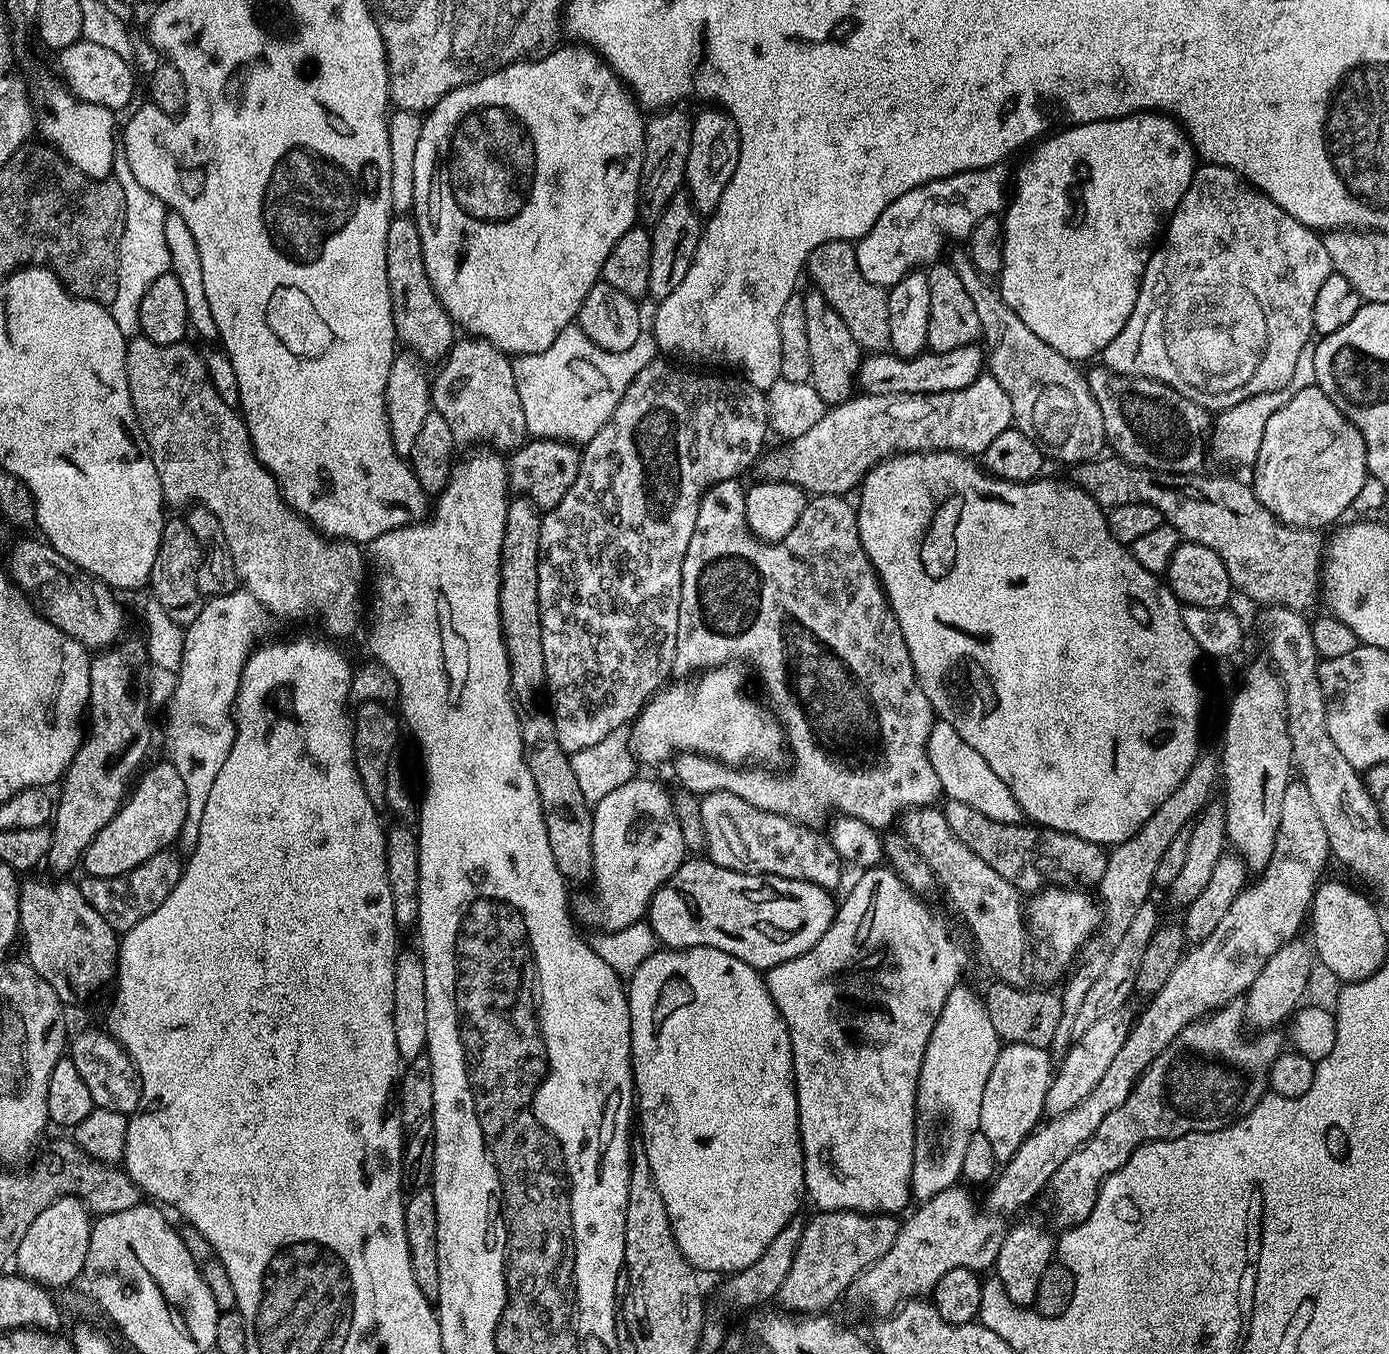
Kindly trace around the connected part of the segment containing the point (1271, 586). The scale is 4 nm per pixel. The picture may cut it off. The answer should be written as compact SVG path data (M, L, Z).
M1115 454L1105 455L1103 458L1095 460L1087 460L1079 463L1071 469L1071 483L1075 487L1081 488L1086 494L1090 494L1090 498L1094 498L1094 502L1098 502L1100 507L1107 510L1109 508L1117 508L1118 506L1126 506L1130 502L1142 502L1154 506L1158 510L1161 521L1173 527L1177 534L1181 536L1189 544L1201 544L1210 550L1214 550L1214 554L1218 554L1218 558L1222 558L1222 566L1226 566L1226 574L1230 574L1230 582L1233 589L1237 593L1240 592L1244 596L1249 596L1252 600L1257 600L1260 606L1275 606L1277 608L1289 608L1295 612L1307 613L1307 608L1312 608L1322 596L1322 557L1326 547L1325 541L1322 539L1319 531L1311 528L1294 528L1291 524L1284 524L1274 514L1270 514L1270 510L1266 510L1266 506L1262 506L1262 502L1258 502L1258 498L1254 494L1251 483L1240 480L1231 480L1228 476L1204 476L1205 474L1169 474L1167 472L1156 472L1153 468L1136 468L1133 464L1127 464L1125 460L1120 459Z

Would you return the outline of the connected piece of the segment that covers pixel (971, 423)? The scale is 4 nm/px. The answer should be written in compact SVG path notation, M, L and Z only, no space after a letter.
M981 374L975 382L962 390L950 390L942 394L882 394L881 396L856 394L846 402L829 407L821 420L812 429L806 430L806 434L795 436L791 442L785 443L783 445L785 448L776 448L773 452L771 450L765 451L758 461L758 469L760 468L761 474L764 475L761 477L765 481L793 484L801 488L805 494L811 494L812 496L844 496L848 494L851 488L852 491L859 489L864 475L876 464L881 464L883 460L890 460L894 456L905 456L907 452L959 452L961 456L976 458L986 450L986 446L990 446L990 442L994 442L994 438L998 438L998 434L1002 434L1011 427L1013 427L1013 423L1010 394L1006 394L1006 390L1002 390L1002 386L998 386L998 382L990 374Z

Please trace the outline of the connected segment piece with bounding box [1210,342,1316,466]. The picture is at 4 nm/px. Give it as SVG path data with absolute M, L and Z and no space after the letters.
M1308 343L1298 354L1298 366L1294 366L1294 374L1286 386L1282 386L1276 392L1263 392L1246 402L1238 402L1238 406L1230 406L1215 417L1214 423L1210 428L1210 448L1216 451L1216 456L1220 460L1225 460L1228 464L1248 464L1255 465L1258 458L1258 450L1262 450L1262 433L1266 430L1266 422L1270 422L1270 417L1294 394L1302 394L1302 390L1313 387L1316 383L1316 371L1314 370L1314 354L1316 353L1315 343Z

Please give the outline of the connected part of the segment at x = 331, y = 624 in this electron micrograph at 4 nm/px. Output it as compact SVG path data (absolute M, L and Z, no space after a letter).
M143 336L131 339L127 348L127 386L130 388L131 404L134 406L136 421L142 430L144 441L148 447L150 458L154 462L154 470L158 470L158 482L162 486L164 503L169 509L187 509L189 506L199 506L210 510L218 522L222 522L223 543L228 545L230 554L234 558L236 575L242 581L243 587L248 590L261 603L261 606L274 617L285 616L288 620L316 620L320 616L320 624L325 628L327 635L332 638L336 636L348 636L360 624L360 591L366 588L366 556L361 545L351 542L329 542L321 538L297 513L293 512L284 502L280 494L280 488L276 485L276 479L271 476L256 458L252 450L252 440L249 438L249 430L245 426L237 409L222 402L218 392L214 390L209 380L208 368L204 364L201 353L197 353L186 342L171 344L163 347L161 344L150 342Z

